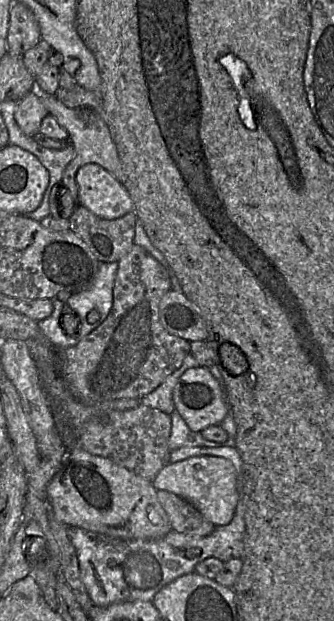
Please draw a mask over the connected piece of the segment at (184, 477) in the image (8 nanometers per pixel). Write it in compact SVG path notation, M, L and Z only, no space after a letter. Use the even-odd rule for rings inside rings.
M195 456L170 462L159 471L152 484L157 490L169 491L187 500L215 526L229 524L239 502L237 471L232 462L218 456Z

